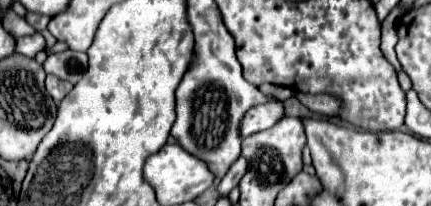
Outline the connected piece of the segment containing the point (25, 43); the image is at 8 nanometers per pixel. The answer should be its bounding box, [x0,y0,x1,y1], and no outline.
[17,34,45,56]

